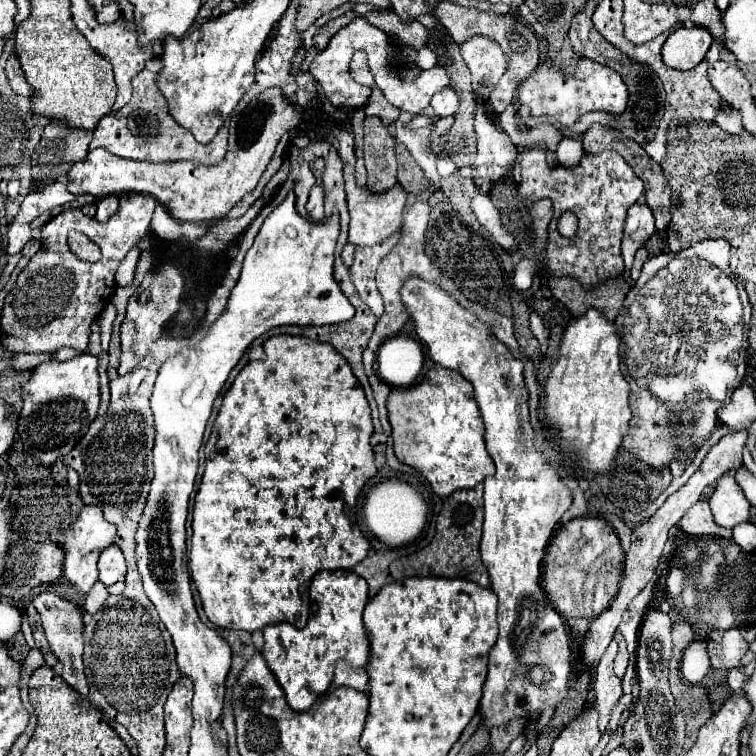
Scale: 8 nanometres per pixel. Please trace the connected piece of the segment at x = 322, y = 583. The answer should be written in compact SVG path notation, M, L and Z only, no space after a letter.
M321 570L313 576L309 594L311 610L305 628L299 630L287 622L263 628L265 646L261 654L295 712L307 712L311 708L311 692L325 694L339 686L365 692L369 686L365 670L369 640L361 620L367 604L367 582L351 570Z

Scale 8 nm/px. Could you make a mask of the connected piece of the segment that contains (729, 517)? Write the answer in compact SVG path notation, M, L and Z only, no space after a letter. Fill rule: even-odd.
M729 474L719 478L717 488L709 498L709 506L715 522L723 528L735 528L741 522L751 522L751 504Z

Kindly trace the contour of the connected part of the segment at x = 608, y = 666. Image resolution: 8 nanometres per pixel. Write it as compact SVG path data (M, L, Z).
M609 644L603 658L599 660L595 668L595 680L593 680L593 690L595 690L595 702L593 706L599 712L599 730L605 732L611 710L619 702L621 692L621 680L613 672L613 660L617 656L617 644Z

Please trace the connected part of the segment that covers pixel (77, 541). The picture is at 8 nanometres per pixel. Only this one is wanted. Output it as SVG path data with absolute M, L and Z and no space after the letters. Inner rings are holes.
M85 506L79 512L77 520L73 522L71 530L67 532L65 542L63 542L63 550L65 550L63 574L81 592L87 594L91 590L91 586L97 582L97 558L99 558L101 550L105 550L109 544L113 544L113 536L115 536L115 526L103 518L103 512L97 506Z

